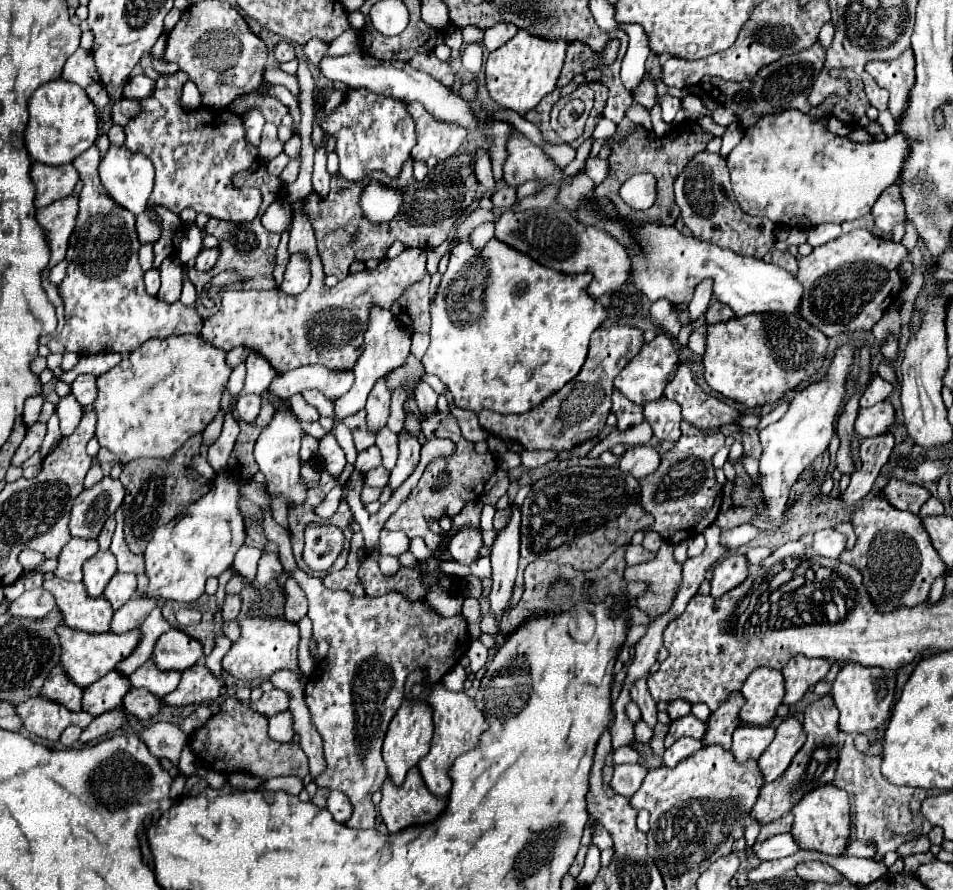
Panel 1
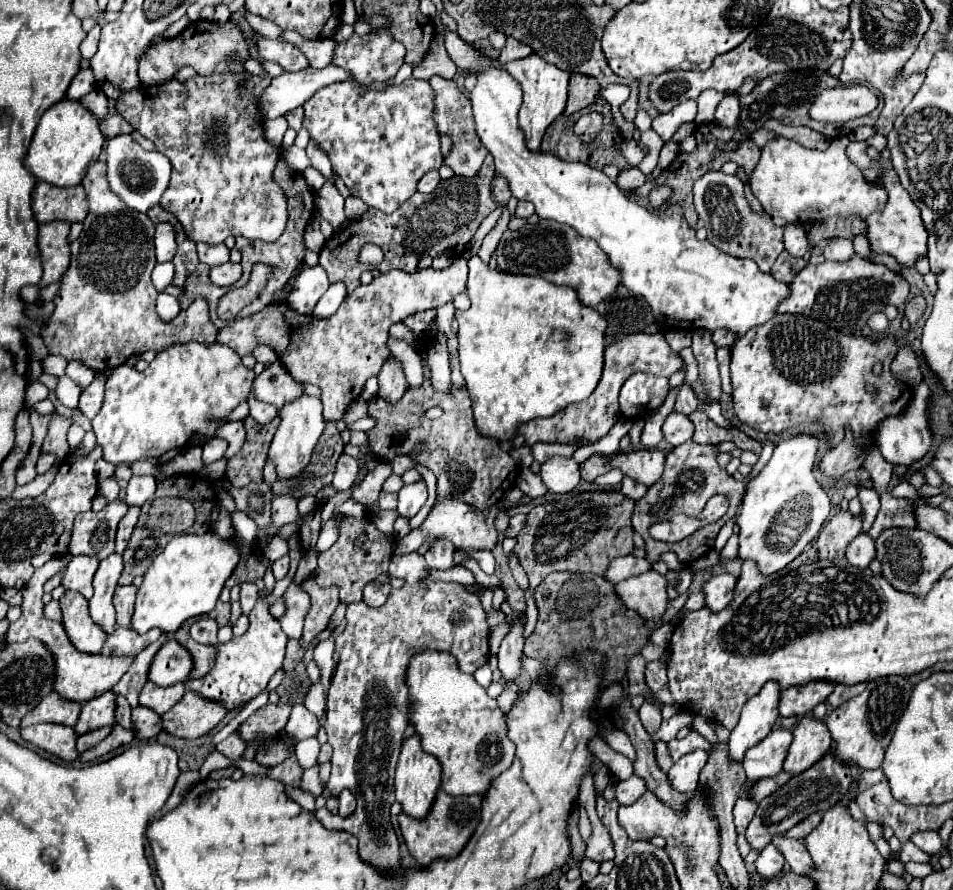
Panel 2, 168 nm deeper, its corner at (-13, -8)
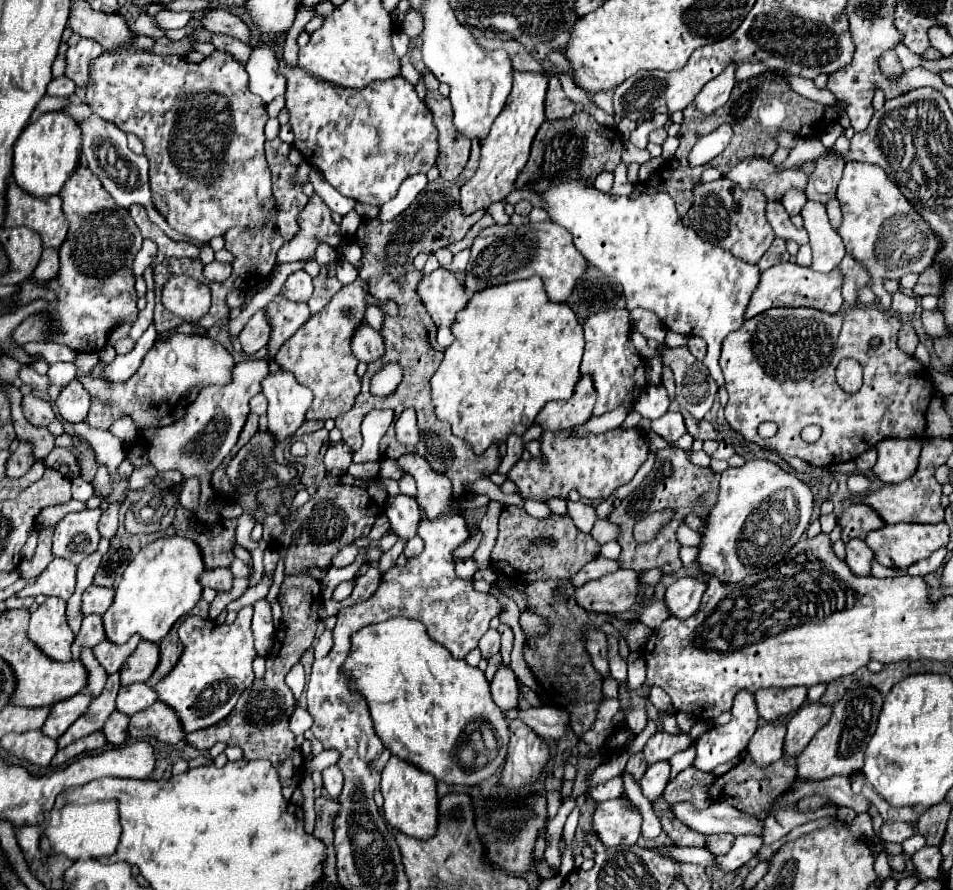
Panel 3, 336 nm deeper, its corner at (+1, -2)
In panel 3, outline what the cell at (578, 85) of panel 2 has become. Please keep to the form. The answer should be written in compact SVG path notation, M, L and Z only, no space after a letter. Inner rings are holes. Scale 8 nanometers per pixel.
M551 77L549 79L549 89L545 95L545 119L553 121L553 119L563 119L573 115L575 111L575 103L573 101L565 101L565 93L561 91L559 79Z

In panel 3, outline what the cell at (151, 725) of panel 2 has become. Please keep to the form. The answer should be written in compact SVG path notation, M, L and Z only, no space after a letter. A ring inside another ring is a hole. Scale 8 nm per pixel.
M113 711L111 717L105 721L103 725L103 733L107 735L105 739L113 745L123 745L127 741L127 725L129 725L129 717L119 713L119 711Z

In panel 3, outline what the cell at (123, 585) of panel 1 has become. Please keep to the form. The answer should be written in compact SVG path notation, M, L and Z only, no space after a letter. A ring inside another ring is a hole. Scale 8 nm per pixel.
M97 585L87 587L83 593L83 601L81 601L83 617L91 615L91 613L103 615L109 609L109 605L113 603L113 595L115 595L115 591L107 589L107 587L97 587Z

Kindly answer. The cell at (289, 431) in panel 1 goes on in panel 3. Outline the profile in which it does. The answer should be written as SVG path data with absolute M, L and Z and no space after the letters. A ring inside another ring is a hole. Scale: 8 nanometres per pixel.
M285 369L271 371L261 381L261 391L269 401L269 431L277 441L291 437L305 421L305 413L313 401L311 391L299 385L293 373Z

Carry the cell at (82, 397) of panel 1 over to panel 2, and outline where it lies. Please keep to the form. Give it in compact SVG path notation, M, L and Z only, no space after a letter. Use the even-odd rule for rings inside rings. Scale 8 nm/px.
M97 377L93 379L93 383L89 387L83 389L81 397L79 397L79 409L89 417L93 419L101 405L103 405L103 389L105 389L105 377Z

